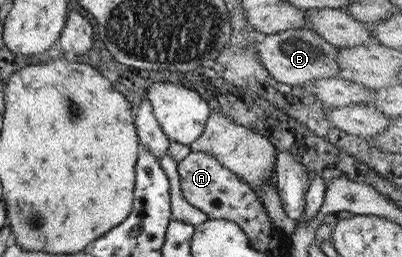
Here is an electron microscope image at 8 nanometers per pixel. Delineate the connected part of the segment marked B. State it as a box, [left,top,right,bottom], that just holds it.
[255,29,340,86]

